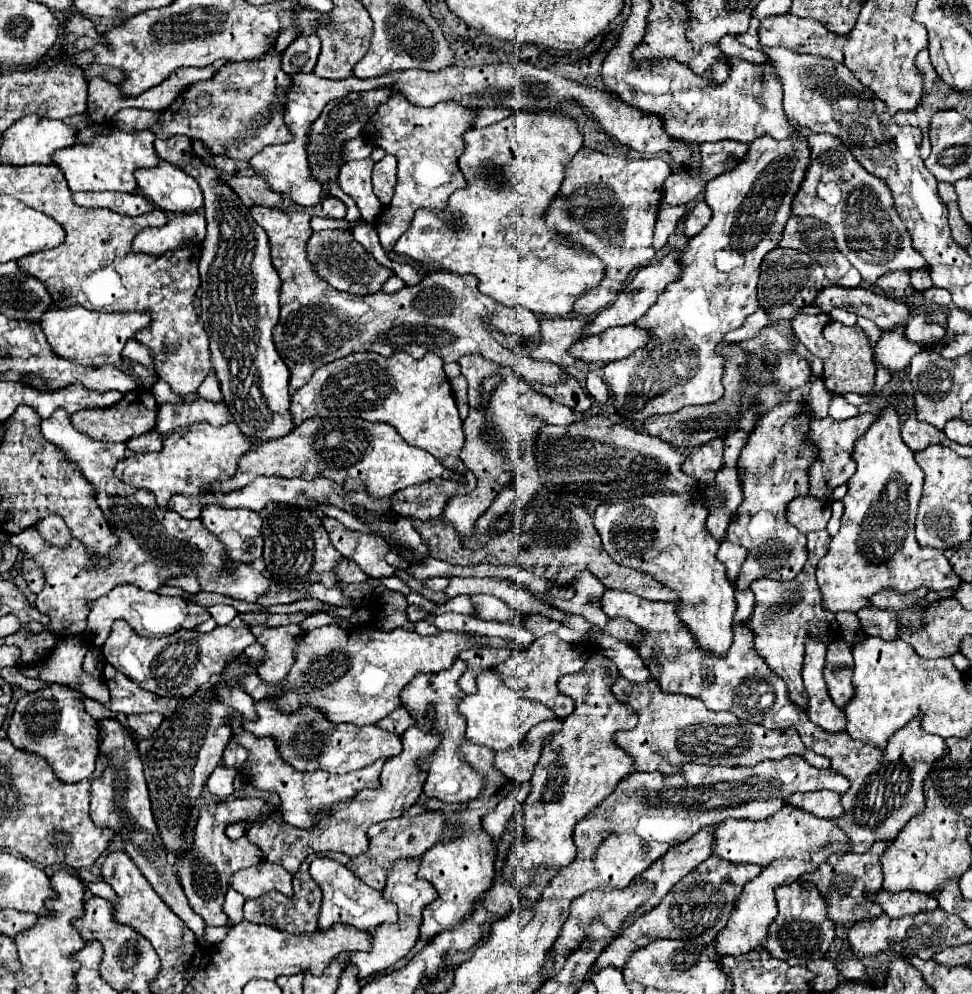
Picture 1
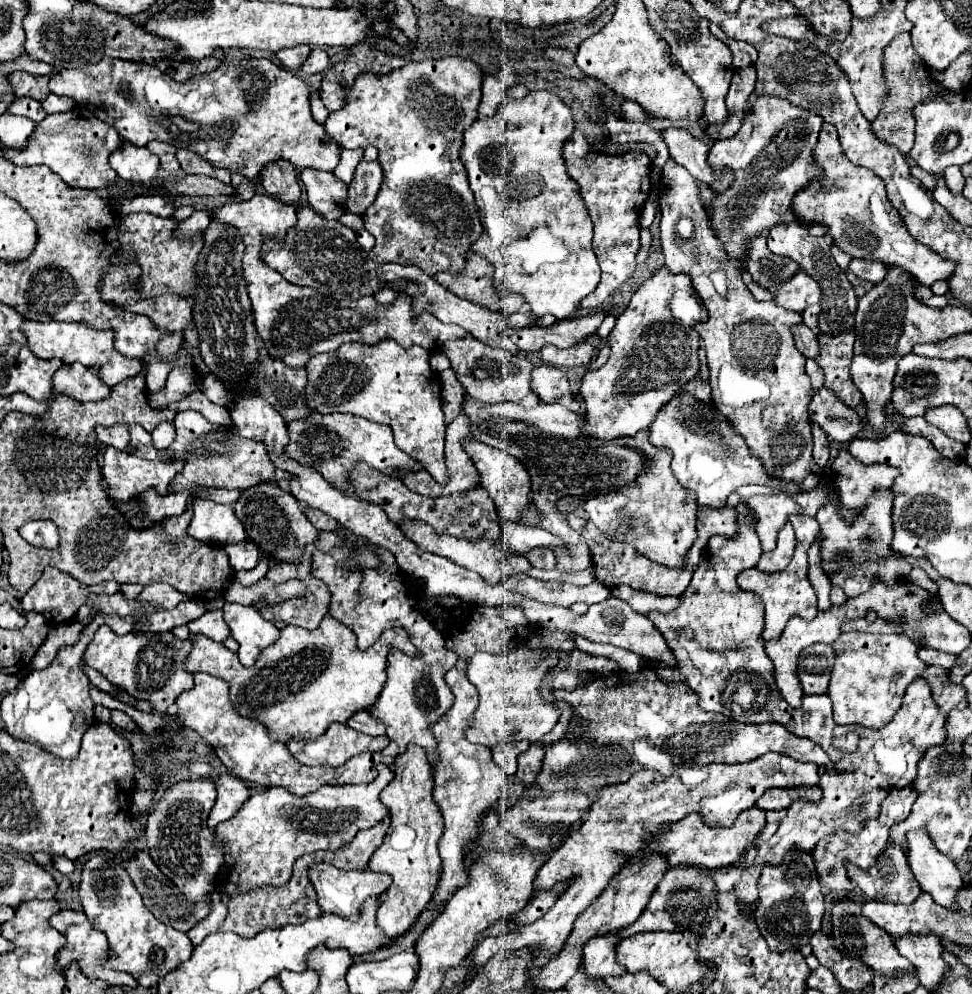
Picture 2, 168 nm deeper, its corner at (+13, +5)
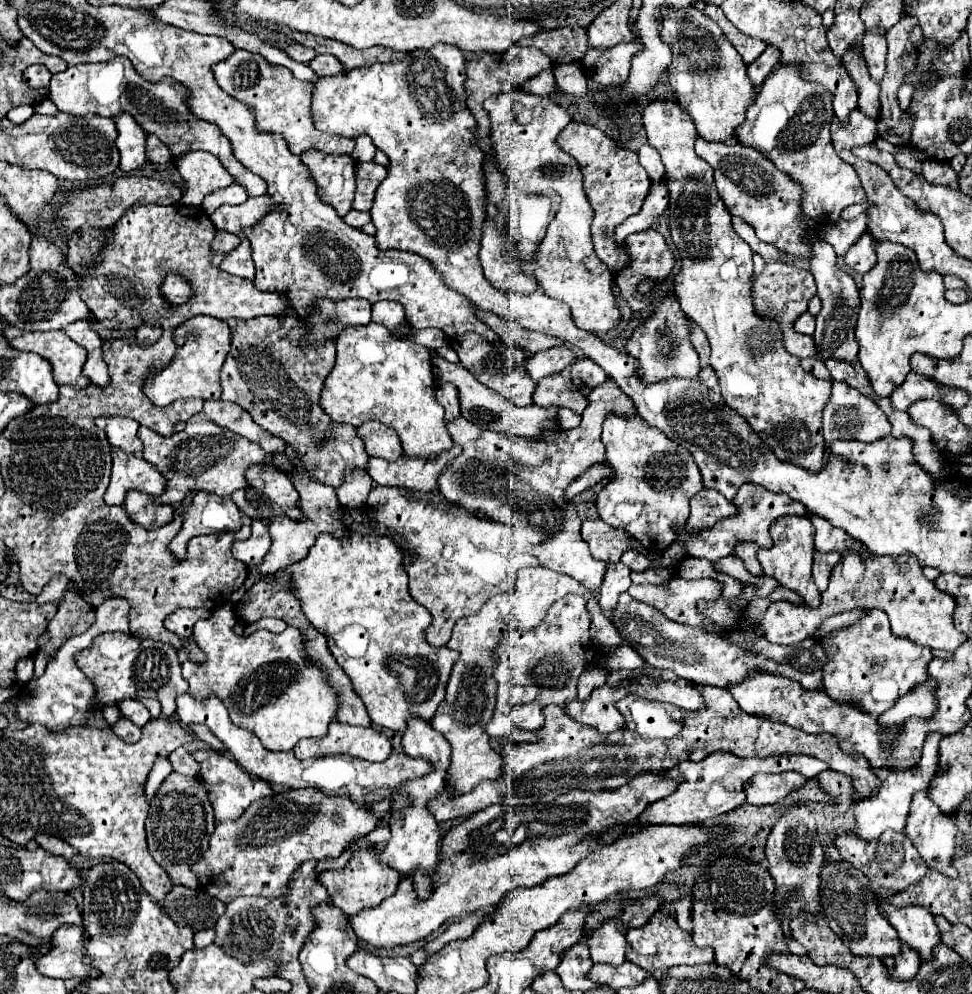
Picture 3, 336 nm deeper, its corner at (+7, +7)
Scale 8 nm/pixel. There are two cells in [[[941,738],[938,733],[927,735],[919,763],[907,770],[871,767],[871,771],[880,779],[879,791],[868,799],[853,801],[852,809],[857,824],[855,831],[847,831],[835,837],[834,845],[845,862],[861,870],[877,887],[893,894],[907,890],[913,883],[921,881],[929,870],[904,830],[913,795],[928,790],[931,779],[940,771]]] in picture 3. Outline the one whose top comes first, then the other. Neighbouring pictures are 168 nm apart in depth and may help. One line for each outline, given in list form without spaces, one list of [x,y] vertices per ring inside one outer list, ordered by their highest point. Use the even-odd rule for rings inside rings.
[[[938,733],[927,735],[926,742],[923,742],[919,763],[907,768],[907,770],[900,770],[900,768],[895,767],[871,767],[871,771],[879,777],[881,786],[872,797],[853,801],[852,809],[857,824],[854,832],[859,838],[864,839],[864,841],[874,841],[884,831],[904,832],[913,795],[928,790],[931,779],[940,771],[941,738],[942,736]]]
[[[888,830],[874,841],[864,841],[854,831],[847,831],[837,834],[834,845],[845,862],[849,862],[852,867],[861,870],[877,887],[891,891],[893,894],[907,890],[907,887],[913,883],[921,881],[929,870],[905,832]]]

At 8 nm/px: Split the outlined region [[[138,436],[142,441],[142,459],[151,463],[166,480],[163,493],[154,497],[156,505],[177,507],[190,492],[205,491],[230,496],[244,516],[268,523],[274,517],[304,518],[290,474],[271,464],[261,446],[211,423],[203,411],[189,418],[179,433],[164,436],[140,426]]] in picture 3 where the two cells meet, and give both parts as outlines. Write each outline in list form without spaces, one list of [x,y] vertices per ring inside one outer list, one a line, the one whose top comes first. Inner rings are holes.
[[[204,412],[196,413],[186,421],[185,428],[173,435],[159,435],[148,427],[140,426],[142,459],[151,463],[166,480],[161,495],[154,497],[156,505],[178,506],[190,492],[205,491],[219,496],[230,496],[233,491],[247,487],[245,470],[251,465],[262,465],[268,458],[261,446],[211,423]]]
[[[269,461],[262,465],[251,465],[245,470],[247,487],[231,493],[230,498],[244,516],[270,522],[274,517],[286,517],[296,520],[304,518],[302,510],[298,507],[299,493],[295,490],[290,474],[284,473]]]

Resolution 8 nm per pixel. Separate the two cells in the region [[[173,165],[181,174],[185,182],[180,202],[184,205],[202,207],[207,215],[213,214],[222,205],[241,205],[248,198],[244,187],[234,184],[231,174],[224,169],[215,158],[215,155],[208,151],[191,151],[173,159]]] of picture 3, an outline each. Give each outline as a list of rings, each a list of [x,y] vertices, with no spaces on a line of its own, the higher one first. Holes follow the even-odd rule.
[[[191,151],[173,159],[173,165],[185,182],[180,202],[200,207],[212,191],[234,184],[231,174],[208,151]]]
[[[232,184],[223,189],[212,191],[210,195],[205,197],[201,207],[207,215],[211,215],[222,205],[241,205],[247,198],[248,195],[244,187],[239,184]]]

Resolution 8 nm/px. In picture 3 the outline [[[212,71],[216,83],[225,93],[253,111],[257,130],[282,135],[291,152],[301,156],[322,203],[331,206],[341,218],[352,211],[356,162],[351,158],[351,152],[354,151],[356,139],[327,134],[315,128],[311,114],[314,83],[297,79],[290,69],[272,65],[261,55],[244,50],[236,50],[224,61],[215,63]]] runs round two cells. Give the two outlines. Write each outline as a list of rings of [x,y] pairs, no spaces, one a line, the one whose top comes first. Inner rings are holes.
[[[236,50],[224,61],[215,63],[212,71],[216,83],[225,93],[244,103],[253,111],[257,130],[282,135],[294,155],[301,156],[308,150],[344,155],[349,155],[354,151],[356,139],[327,134],[315,128],[311,114],[314,83],[297,79],[290,69],[272,65],[256,53]]]
[[[308,150],[301,154],[311,180],[315,182],[319,199],[331,206],[337,215],[344,217],[352,211],[356,179],[351,154],[327,154],[324,151]]]

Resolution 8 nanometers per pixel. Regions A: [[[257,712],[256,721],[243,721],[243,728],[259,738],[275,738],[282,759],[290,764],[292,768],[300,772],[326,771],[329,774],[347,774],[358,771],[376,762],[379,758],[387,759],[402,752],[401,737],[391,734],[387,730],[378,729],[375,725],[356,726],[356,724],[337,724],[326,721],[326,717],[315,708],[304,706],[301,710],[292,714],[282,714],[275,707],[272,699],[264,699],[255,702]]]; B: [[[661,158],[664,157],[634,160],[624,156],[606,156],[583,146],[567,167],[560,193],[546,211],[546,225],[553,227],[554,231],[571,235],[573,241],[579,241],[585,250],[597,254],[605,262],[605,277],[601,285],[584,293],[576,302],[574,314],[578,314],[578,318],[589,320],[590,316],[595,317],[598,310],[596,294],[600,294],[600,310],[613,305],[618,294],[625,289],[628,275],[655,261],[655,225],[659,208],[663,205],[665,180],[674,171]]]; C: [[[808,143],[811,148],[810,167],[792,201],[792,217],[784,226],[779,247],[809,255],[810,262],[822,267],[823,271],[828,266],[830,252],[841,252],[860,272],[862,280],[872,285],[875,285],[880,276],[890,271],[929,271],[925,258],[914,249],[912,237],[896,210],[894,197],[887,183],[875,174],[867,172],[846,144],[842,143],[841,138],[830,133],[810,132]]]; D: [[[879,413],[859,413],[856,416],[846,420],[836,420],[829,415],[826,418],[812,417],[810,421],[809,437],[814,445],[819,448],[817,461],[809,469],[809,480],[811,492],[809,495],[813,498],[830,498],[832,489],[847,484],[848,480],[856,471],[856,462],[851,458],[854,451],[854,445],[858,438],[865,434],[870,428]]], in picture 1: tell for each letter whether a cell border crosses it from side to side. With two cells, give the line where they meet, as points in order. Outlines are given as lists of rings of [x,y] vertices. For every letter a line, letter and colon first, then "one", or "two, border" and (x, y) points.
A: one
B: one
C: two, border (792, 215), (811, 216), (822, 221), (829, 228), (835, 245), (841, 251)
D: one

